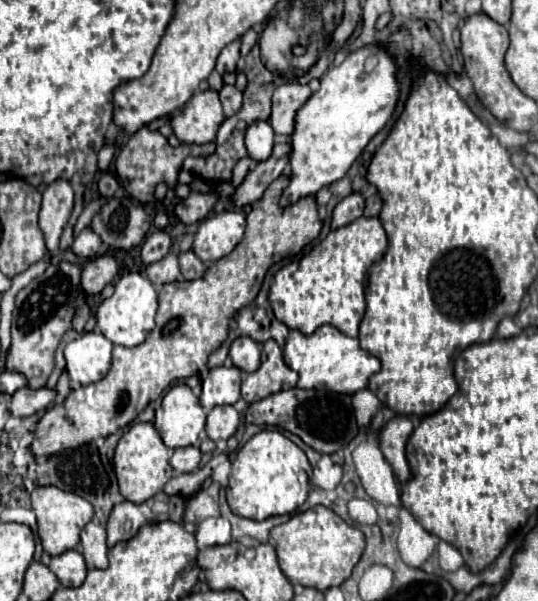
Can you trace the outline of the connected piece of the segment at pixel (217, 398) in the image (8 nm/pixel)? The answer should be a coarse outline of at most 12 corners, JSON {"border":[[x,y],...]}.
{"border":[[238,367],[210,369],[200,403],[206,413],[240,399]]}

